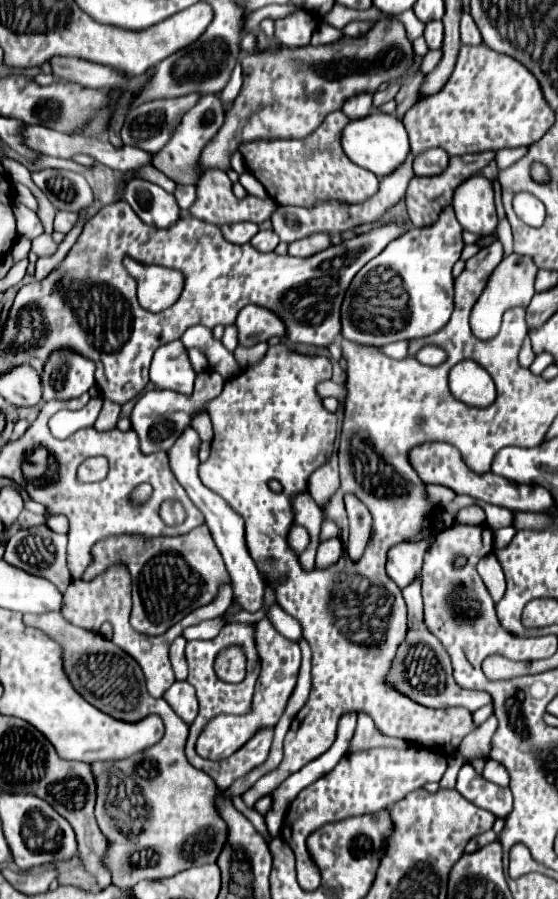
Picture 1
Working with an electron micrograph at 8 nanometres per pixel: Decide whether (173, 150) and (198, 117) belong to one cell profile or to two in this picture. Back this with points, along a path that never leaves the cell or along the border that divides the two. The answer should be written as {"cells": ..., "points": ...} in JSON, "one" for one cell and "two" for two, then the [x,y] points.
{"cells":"one","points":[[175,145]]}

